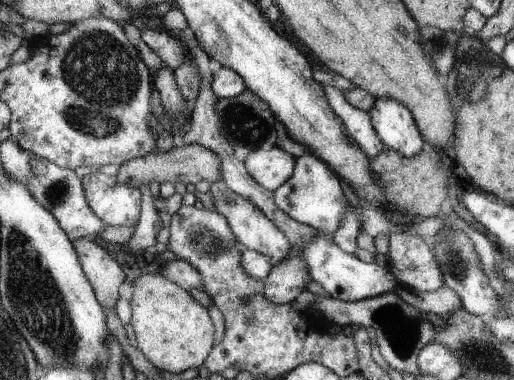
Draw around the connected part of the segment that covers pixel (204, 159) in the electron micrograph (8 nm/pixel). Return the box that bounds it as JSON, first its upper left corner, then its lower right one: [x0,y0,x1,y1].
[116,143,223,188]

